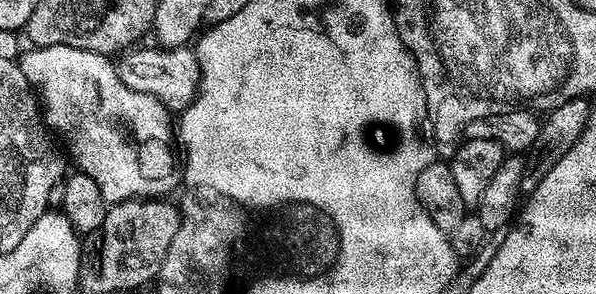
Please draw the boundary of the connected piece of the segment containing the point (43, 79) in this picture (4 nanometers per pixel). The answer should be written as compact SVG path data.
M71 42L45 48L32 46L29 49L29 52L24 50L19 53L18 63L22 74L26 74L42 101L44 122L57 137L64 136L68 143L67 155L76 156L75 167L94 178L98 190L102 190L105 204L111 206L123 200L164 198L169 195L167 192L182 184L178 148L172 145L174 120L168 107L157 96L130 90L130 86L126 86L126 82L122 82L116 73L116 64L109 57L85 48L75 48Z

